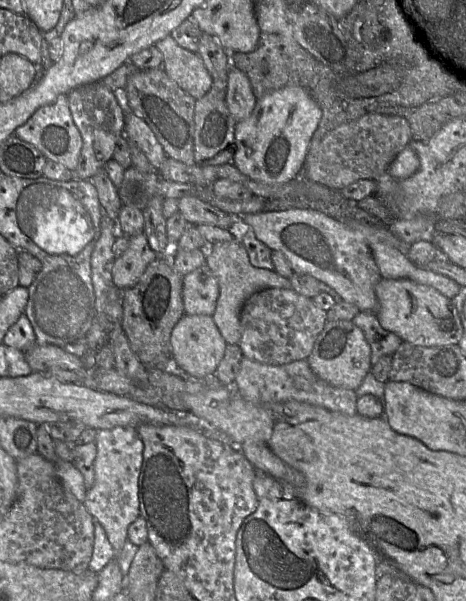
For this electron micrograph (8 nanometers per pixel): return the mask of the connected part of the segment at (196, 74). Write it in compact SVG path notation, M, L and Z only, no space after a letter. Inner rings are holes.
M171 36L154 46L163 55L164 70L184 91L198 100L211 90L213 77L197 53L182 48Z

